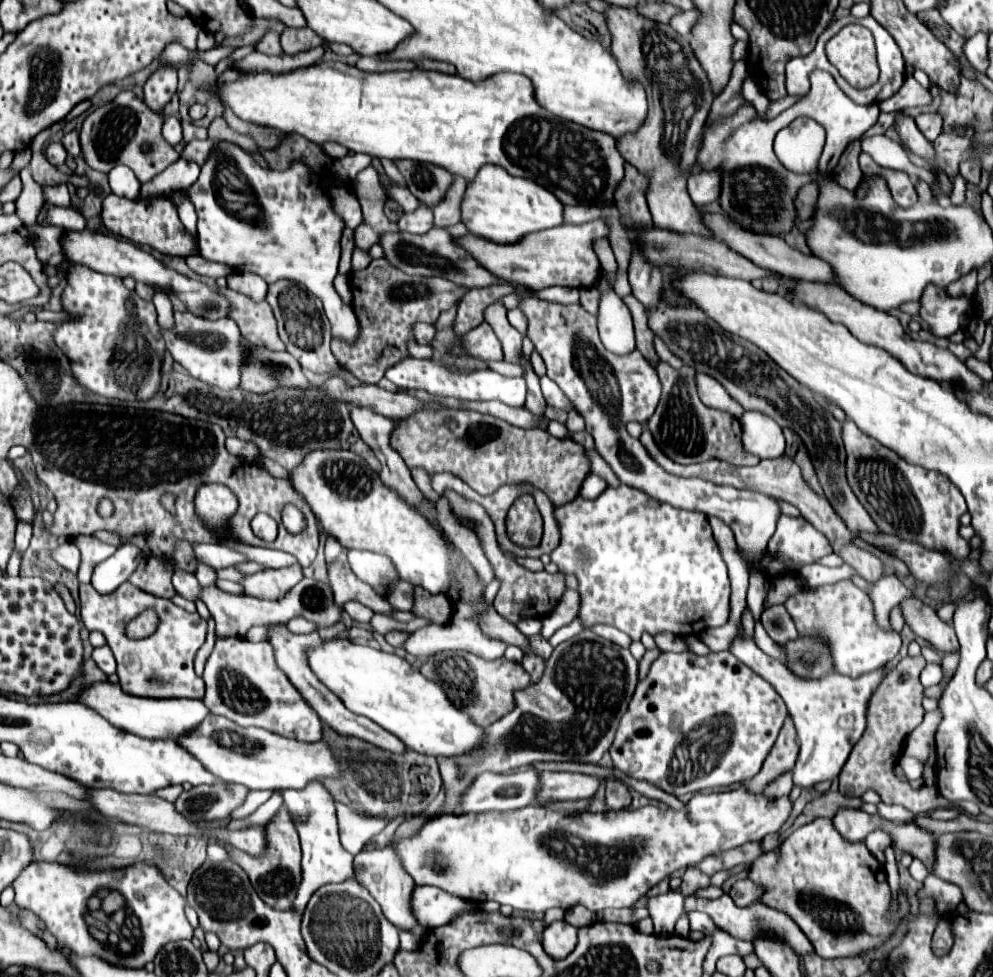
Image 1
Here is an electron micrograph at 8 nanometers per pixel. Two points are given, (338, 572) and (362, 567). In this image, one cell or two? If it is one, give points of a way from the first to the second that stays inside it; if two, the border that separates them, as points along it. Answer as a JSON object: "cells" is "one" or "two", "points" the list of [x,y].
{"cells":"two","points":[[347,554],[348,563],[353,574],[365,584],[371,586],[381,598],[387,599]]}

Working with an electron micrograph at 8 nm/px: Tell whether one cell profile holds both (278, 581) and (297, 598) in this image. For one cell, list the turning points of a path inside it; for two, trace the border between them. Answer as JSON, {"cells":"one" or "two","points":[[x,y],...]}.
{"cells":"two","points":[[244,595],[256,596],[260,599],[278,600],[279,598],[282,598],[287,592],[290,592],[291,588],[294,588],[305,576]]}

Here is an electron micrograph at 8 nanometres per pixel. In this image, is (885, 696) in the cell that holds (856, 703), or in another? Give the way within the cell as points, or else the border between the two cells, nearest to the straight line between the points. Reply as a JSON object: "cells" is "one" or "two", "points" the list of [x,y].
{"cells":"two","points":[[838,778],[843,766],[847,763],[853,746],[857,744],[865,733],[869,700],[886,675]]}

